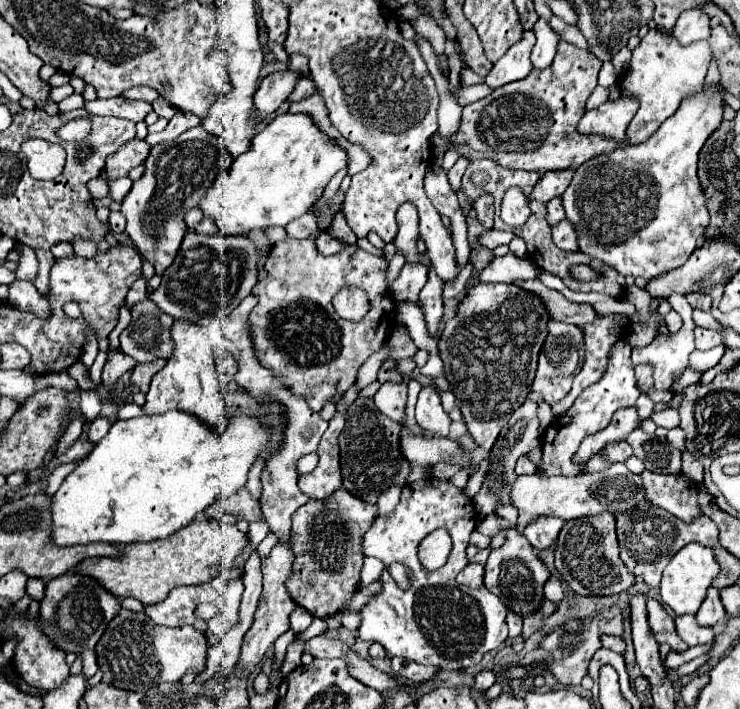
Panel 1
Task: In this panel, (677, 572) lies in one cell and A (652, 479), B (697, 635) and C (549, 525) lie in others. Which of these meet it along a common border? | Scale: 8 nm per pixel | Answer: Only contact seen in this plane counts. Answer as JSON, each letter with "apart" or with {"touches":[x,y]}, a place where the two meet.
{"A":"apart","B":{"touches":[684,614]},"C":"apart"}

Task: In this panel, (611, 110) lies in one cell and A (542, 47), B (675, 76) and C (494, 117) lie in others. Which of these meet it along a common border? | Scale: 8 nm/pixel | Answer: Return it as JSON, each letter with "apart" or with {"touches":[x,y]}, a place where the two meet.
{"A":"apart","B":{"touches":[634,115]},"C":{"touches":[595,134]}}

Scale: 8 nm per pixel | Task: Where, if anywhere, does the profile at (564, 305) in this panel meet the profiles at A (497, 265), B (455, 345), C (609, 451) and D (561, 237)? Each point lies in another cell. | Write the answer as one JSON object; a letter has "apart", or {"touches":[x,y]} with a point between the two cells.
{"A":{"touches":[525,279]},"B":{"touches":[539,297]},"C":"apart","D":"apart"}

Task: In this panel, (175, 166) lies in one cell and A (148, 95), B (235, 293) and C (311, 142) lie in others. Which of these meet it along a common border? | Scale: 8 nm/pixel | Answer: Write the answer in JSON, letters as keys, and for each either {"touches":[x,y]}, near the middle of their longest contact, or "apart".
{"A":"apart","B":{"touches":[176,253]},"C":{"touches":[215,181]}}

